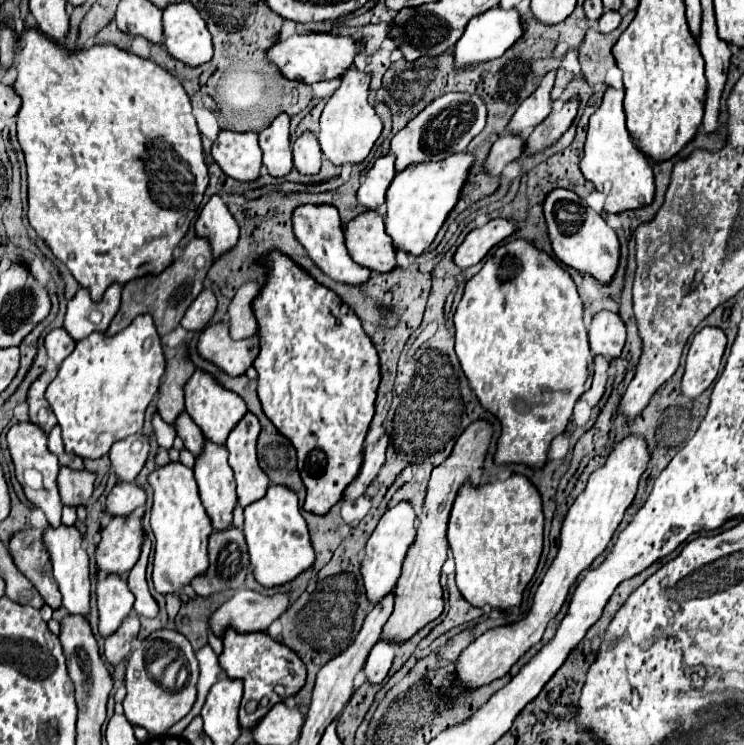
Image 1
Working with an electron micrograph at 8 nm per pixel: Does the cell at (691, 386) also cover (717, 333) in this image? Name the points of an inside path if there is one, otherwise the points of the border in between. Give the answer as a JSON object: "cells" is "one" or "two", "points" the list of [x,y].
{"cells":"one","points":[[706,345]]}

